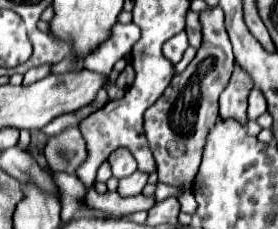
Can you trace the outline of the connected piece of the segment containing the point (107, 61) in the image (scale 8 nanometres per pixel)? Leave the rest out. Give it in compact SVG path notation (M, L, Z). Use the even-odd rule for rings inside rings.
M116 24L114 26L114 36L102 44L102 48L98 48L98 52L94 52L94 56L90 56L90 60L86 60L86 68L94 70L94 72L106 72L106 76L110 74L110 70L114 68L114 64L124 56L130 54L134 44L140 40L140 28L136 24Z

